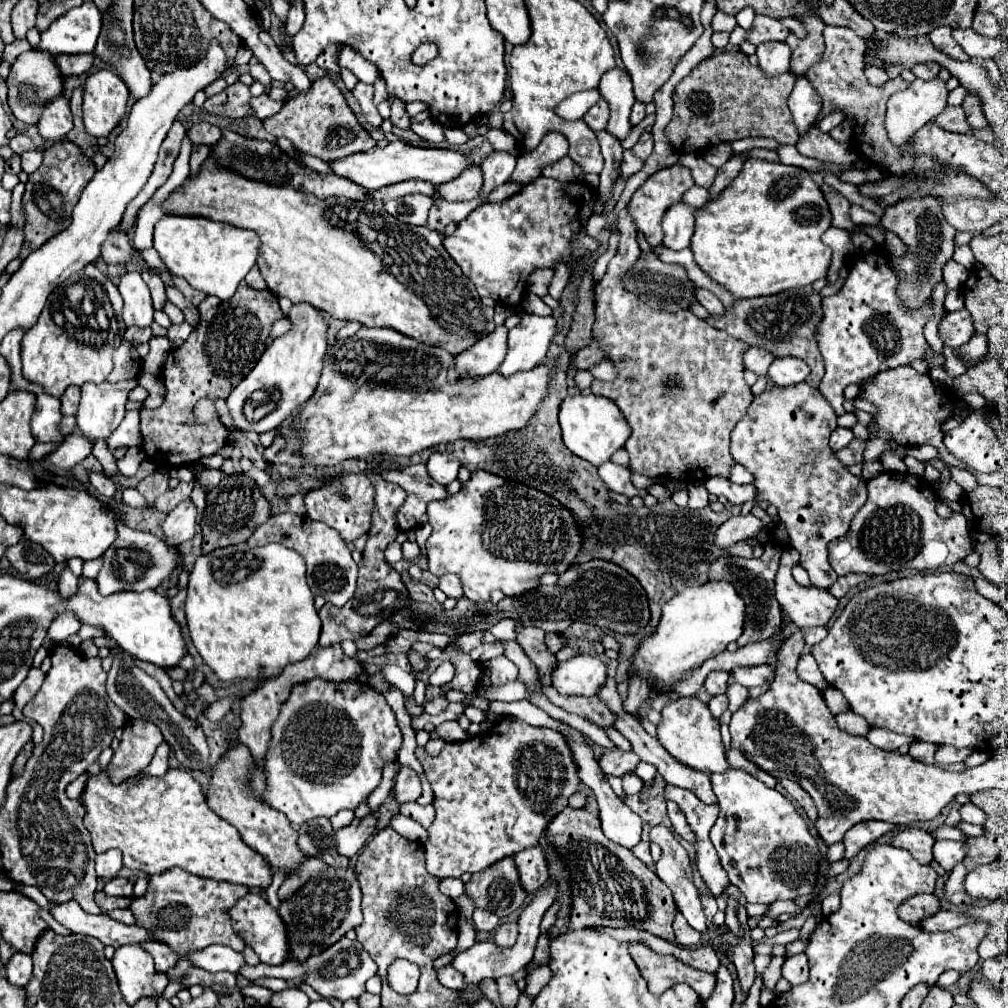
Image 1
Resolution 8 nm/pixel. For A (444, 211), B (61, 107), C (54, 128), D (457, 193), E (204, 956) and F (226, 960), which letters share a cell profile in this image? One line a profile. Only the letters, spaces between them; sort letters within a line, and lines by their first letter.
A
B C
D
E F

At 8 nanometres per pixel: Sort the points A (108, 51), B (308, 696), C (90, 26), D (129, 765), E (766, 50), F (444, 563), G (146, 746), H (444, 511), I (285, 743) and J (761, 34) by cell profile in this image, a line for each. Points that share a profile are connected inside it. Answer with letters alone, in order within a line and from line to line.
A
B I
C
D G
E
F H
J

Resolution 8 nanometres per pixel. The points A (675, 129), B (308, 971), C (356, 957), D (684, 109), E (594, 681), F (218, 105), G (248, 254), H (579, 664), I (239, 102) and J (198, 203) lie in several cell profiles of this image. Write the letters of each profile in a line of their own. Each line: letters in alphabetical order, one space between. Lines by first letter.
A D
B C
E H
F I
G
J

